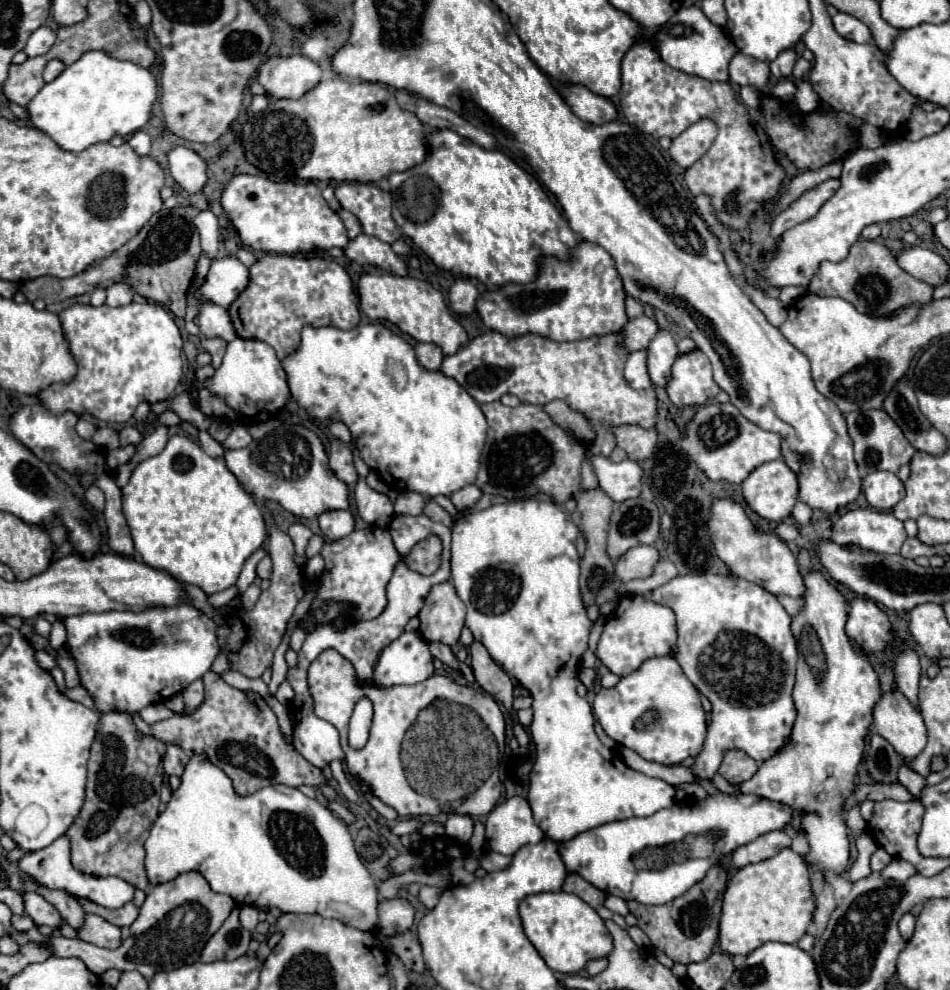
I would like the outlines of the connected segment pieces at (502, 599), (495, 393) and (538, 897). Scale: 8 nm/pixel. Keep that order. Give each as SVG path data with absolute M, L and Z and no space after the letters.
M521 500L461 514L455 520L451 542L451 582L467 606L465 626L487 648L491 658L533 696L531 738L537 754L529 774L531 788L527 800L537 826L555 842L567 842L581 832L617 820L651 816L657 810L671 808L677 794L671 784L631 770L613 750L605 748L593 730L595 720L589 702L575 692L581 654L591 632L579 592L577 534L579 528L557 504Z
M487 332L473 338L467 346L463 346L457 354L447 356L441 364L441 372L449 378L455 378L477 402L493 402L503 394L515 394L521 402L531 404L547 404L555 398L565 400L571 408L583 412L593 430L599 434L599 454L591 456L609 456L615 448L615 438L609 432L609 426L617 424L641 424L643 428L651 428L657 422L657 398L653 388L649 390L633 390L623 380L623 366L627 360L627 352L623 350L621 334L609 336L593 336L579 342L553 342L535 334L525 334L519 338L505 338L499 332Z
M567 892L531 894L529 902L521 900L519 916L523 922L525 936L531 940L531 944L541 954L545 964L555 972L563 972L563 974L581 972L587 960L603 958L613 948L611 934L605 928L603 920L579 896Z

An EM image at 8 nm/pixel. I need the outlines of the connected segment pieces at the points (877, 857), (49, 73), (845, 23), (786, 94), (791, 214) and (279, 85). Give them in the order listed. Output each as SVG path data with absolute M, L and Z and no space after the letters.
M879 846L879 848L873 852L873 856L871 856L871 870L877 870L877 872L883 870L891 860L893 860L893 858L885 852L885 848Z
M49 60L47 66L45 66L45 72L43 72L43 80L45 82L55 80L63 70L65 70L65 64L61 60Z
M837 12L833 16L833 24L835 24L835 30L847 38L847 40L853 40L853 42L859 42L859 44L865 44L865 42L871 42L871 32L869 28L857 20L855 16L851 14L845 14L845 12Z
M779 80L777 84L771 84L771 94L781 100L791 100L795 94L795 84L789 80Z
M817 186L815 188L809 188L787 210L783 210L775 218L775 222L771 226L771 236L777 240L785 230L789 230L795 224L799 224L799 222L815 216L817 210L821 208L821 204L823 204L823 196L817 196Z
M269 56L261 66L259 66L259 76L253 76L259 80L259 84L265 88L267 96L271 98L301 98L305 92L309 92L313 86L319 84L323 72L319 64L305 56Z

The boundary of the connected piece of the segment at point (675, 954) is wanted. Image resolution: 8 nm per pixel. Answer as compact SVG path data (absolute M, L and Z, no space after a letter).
M713 866L707 876L689 888L683 896L675 898L663 906L645 906L629 900L629 912L637 916L639 928L649 936L651 944L665 952L673 962L691 964L705 960L717 942L719 930L719 914L721 914L721 896L727 886L727 874L721 866Z

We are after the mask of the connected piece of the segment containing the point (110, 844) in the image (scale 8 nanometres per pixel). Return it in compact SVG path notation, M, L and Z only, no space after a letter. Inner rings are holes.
M107 712L101 716L97 726L97 736L91 746L91 756L89 756L85 804L75 824L65 834L71 842L71 864L79 872L91 874L91 876L117 876L133 884L135 888L147 890L149 880L145 874L145 840L147 840L149 828L153 826L159 814L159 794L163 786L163 764L161 764L163 754L165 754L165 744L157 738L139 734L133 728L131 714ZM135 826L143 830L139 836L133 834Z

